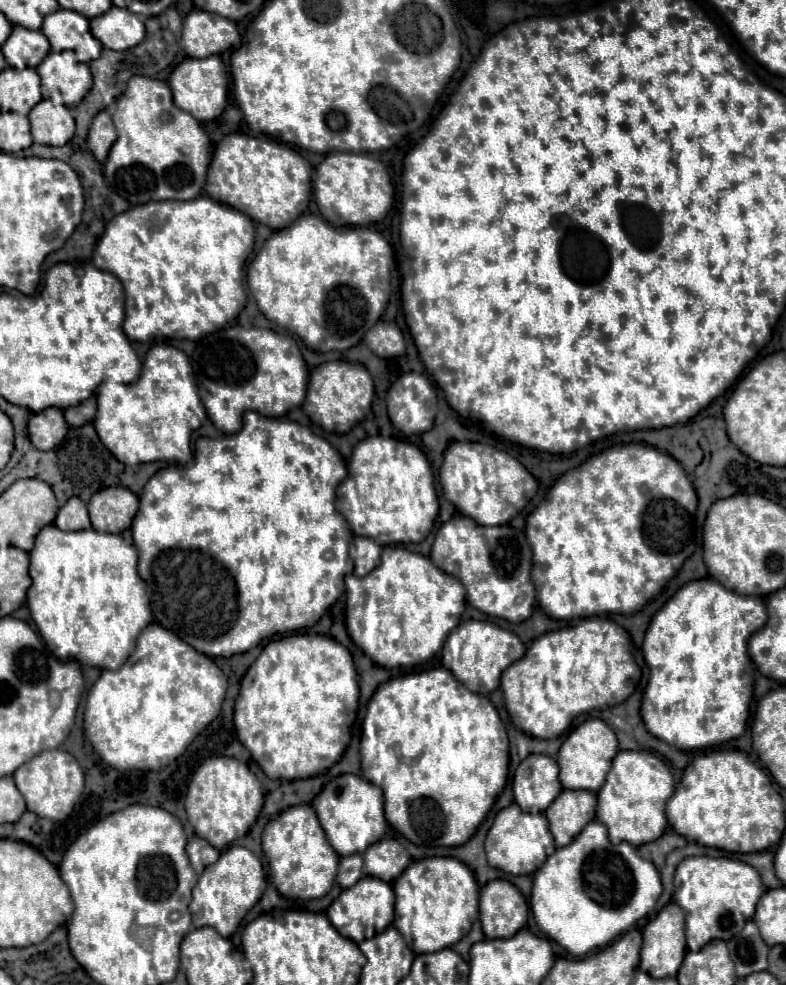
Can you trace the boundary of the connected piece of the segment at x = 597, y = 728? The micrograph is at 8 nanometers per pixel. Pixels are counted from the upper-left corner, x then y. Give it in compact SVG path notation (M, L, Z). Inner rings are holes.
M586 719L582 721L560 745L558 751L558 767L560 767L560 783L564 789L588 789L598 791L600 783L604 783L604 775L612 763L612 755L618 751L618 741L614 731L602 719Z

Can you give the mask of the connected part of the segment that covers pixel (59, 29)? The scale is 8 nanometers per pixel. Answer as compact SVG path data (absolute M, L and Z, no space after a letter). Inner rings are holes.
M58 9L48 13L42 23L42 33L48 37L52 51L74 51L82 63L100 57L102 43L90 33L88 19L76 11Z

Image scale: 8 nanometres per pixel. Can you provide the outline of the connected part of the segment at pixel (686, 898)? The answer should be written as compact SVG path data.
M686 857L674 873L674 901L686 915L686 943L690 951L698 951L712 939L732 939L748 919L752 919L756 903L764 893L758 871L728 857Z

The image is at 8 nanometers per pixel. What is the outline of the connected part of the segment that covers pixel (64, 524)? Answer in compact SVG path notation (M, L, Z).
M72 497L60 507L54 523L62 531L78 531L84 527L92 527L88 517L88 507L80 497Z

